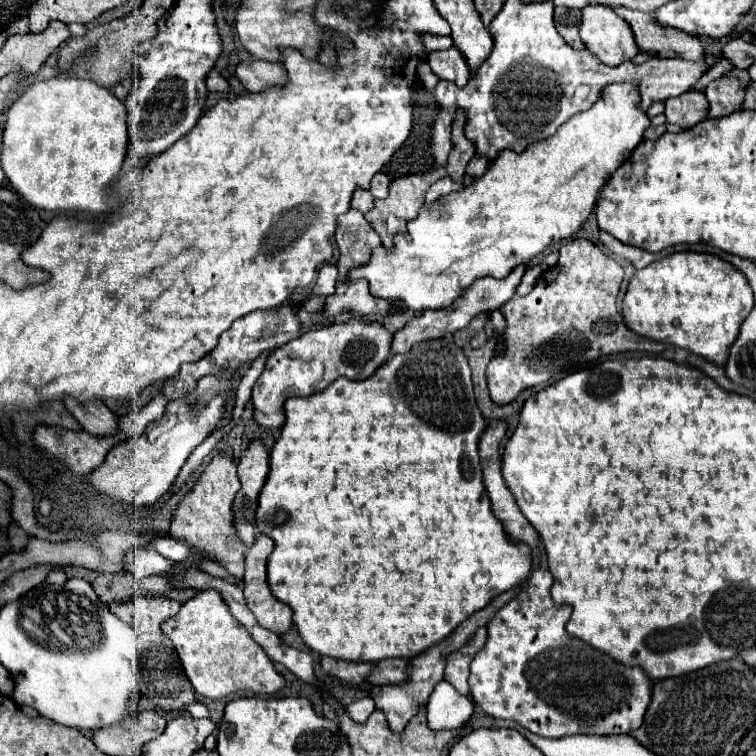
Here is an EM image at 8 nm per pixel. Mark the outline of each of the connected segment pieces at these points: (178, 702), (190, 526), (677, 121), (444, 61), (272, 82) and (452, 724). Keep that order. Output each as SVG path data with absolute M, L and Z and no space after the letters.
M136 597L136 601L128 601L124 605L110 603L110 611L122 619L126 625L130 625L136 631L138 637L138 687L140 695L146 697L154 707L162 711L180 711L186 705L196 701L194 689L184 675L184 669L180 665L178 653L168 637L164 637L160 625L170 619L178 609L180 601L172 597Z
M226 447L220 453L216 453L212 461L204 467L202 475L198 477L194 487L184 495L184 499L178 503L172 515L170 537L182 539L190 547L206 551L210 557L220 561L220 565L226 567L232 575L242 579L246 547L232 529L232 501L240 491L240 481L236 477L236 459L232 453L234 451Z
M688 91L680 97L668 99L666 103L666 119L682 129L690 129L696 123L704 121L710 111L710 103L702 91Z
M450 47L446 51L432 51L428 55L428 65L440 79L452 81L458 87L464 87L470 79L470 67L456 47Z
M260 59L242 61L236 69L236 77L252 93L262 93L270 87L284 87L288 83L288 73L284 71L284 65Z
M440 681L430 699L428 699L428 725L432 729L456 729L464 723L474 713L474 703L466 697L456 693L448 681Z

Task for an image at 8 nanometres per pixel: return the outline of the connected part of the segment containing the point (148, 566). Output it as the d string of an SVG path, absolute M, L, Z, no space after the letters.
M136 549L136 553L128 553L124 567L136 577L144 579L156 573L168 573L168 569L172 569L172 563L152 549Z

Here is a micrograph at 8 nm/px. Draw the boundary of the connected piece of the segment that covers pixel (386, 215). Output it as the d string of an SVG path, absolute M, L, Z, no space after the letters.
M441 167L440 169L422 173L422 175L410 175L410 177L400 177L400 179L396 179L396 181L392 181L392 185L390 185L390 195L388 195L386 199L376 201L376 205L374 205L374 207L370 209L370 213L366 215L366 219L372 223L372 227L374 227L374 229L378 231L378 235L382 237L382 245L384 245L386 249L392 251L392 243L394 243L394 241L392 241L392 239L394 239L394 223L398 225L398 231L400 231L400 223L404 223L404 227L406 227L406 223L408 223L412 217L416 217L418 211L424 207L424 195L426 195L428 187L446 176L447 172L445 167Z

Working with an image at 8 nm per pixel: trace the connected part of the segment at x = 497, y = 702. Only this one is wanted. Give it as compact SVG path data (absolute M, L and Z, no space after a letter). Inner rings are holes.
M536 569L520 585L518 595L508 601L488 621L488 641L470 665L470 695L472 699L496 719L512 719L540 737L566 737L576 733L630 733L642 725L644 713L652 701L654 679L642 667L628 667L610 655L594 649L582 639L566 631L570 619L570 605L556 605L550 589L554 577L548 569Z

